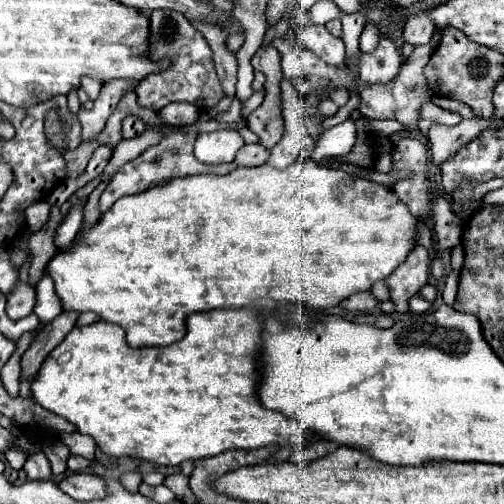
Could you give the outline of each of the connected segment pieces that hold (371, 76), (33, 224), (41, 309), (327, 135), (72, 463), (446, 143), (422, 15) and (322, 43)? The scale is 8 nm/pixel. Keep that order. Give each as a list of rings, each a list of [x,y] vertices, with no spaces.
[[[381,36],[379,46],[371,54],[365,54],[365,52],[359,54],[355,68],[363,82],[381,84],[381,82],[393,80],[397,76],[401,64],[403,64],[403,58],[401,58],[395,42],[389,36]]]
[[[39,202],[39,204],[33,204],[27,208],[27,226],[31,232],[37,232],[47,224],[49,210],[51,210],[51,206],[47,202]]]
[[[43,274],[41,282],[37,284],[37,304],[35,304],[35,314],[43,324],[51,322],[55,316],[63,312],[63,306],[59,302],[59,296],[55,294],[55,284],[51,276]]]
[[[345,120],[329,130],[323,130],[315,140],[315,148],[309,152],[309,158],[321,162],[325,156],[343,156],[355,144],[355,124],[353,120]]]
[[[69,456],[67,468],[69,468],[69,472],[85,472],[85,470],[89,470],[89,464],[91,462],[81,458],[81,456]]]
[[[475,118],[475,120],[463,120],[457,126],[433,126],[429,132],[429,142],[431,142],[431,170],[429,170],[429,180],[433,182],[433,174],[439,170],[439,166],[453,158],[455,152],[479,136],[481,130],[485,130],[493,118]]]
[[[423,8],[405,20],[405,28],[403,28],[405,42],[419,46],[419,44],[427,44],[427,40],[431,40],[431,36],[435,34],[437,28],[427,14],[429,14],[429,8]]]
[[[295,8],[293,28],[297,30],[299,44],[319,56],[323,62],[341,68],[345,58],[345,44],[341,38],[335,38],[327,32],[325,26],[317,26],[309,20],[309,10]]]

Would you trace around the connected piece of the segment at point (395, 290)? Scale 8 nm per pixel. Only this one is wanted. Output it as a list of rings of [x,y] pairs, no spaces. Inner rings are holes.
[[[415,246],[407,260],[385,280],[389,288],[389,300],[395,304],[395,312],[403,314],[409,310],[409,298],[427,284],[429,264],[431,260],[427,248]]]

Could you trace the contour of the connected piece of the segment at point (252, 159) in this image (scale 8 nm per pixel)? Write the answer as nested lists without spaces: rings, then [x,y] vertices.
[[[245,144],[235,156],[235,164],[239,164],[239,166],[261,166],[261,164],[265,164],[267,156],[269,156],[269,150],[263,148],[261,144]]]

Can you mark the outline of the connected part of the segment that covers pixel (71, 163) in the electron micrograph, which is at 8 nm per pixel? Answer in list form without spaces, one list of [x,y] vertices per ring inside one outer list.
[[[95,140],[95,142],[83,142],[83,144],[79,144],[79,148],[67,152],[67,154],[63,156],[63,158],[65,158],[67,178],[77,178],[77,176],[85,170],[85,166],[87,166],[87,162],[89,162],[89,158],[91,158],[91,154],[93,154],[93,150],[95,150],[97,146],[99,146],[97,140]]]

